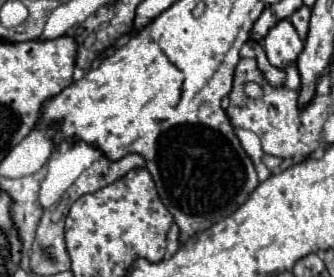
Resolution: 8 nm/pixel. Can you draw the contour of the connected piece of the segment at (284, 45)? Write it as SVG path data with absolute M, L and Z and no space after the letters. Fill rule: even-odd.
M285 19L269 31L269 35L263 41L263 47L265 47L269 63L277 69L285 69L287 65L295 63L295 59L299 57L299 53L305 47L305 43L299 39L291 21Z

